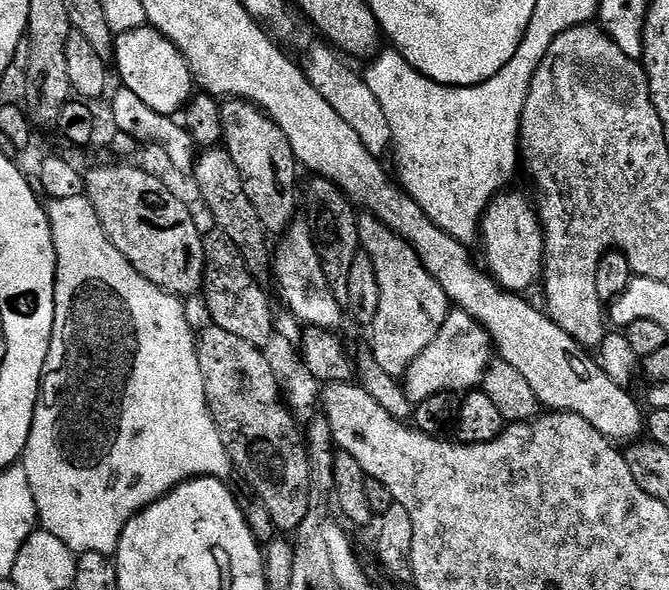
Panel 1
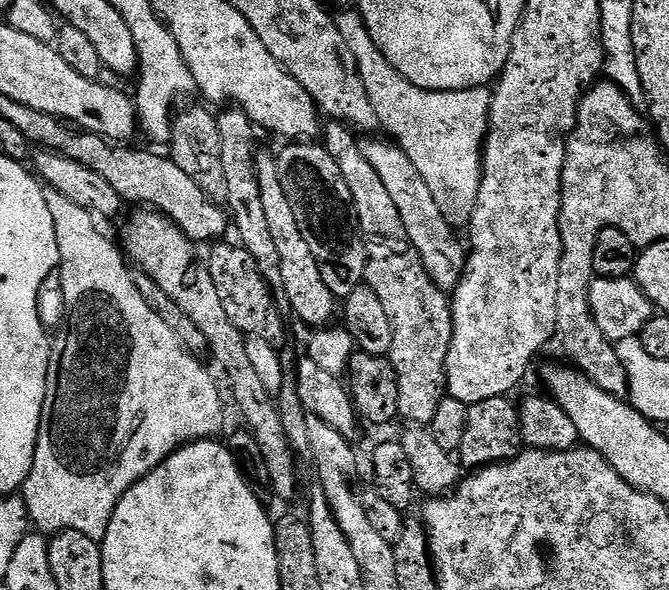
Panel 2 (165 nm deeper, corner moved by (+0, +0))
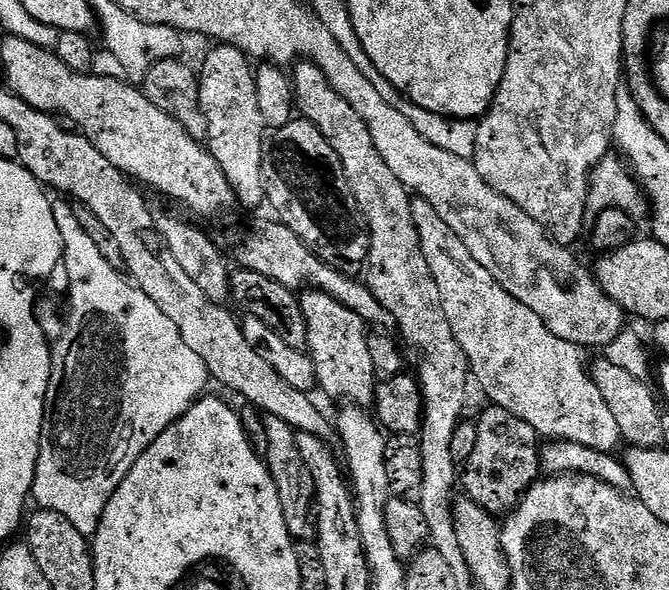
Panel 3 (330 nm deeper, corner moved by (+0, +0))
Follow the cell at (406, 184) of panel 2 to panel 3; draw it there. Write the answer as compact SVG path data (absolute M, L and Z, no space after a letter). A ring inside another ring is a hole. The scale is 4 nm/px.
M416 198L412 202L414 226L418 230L418 238L422 250L426 254L426 266L430 266L430 274L434 274L434 282L438 282L438 294L442 294L442 306L450 326L454 330L454 338L462 346L468 359L471 375L480 383L480 388L489 396L491 403L498 408L510 410L522 422L534 426L541 437L552 440L569 440L582 446L590 446L594 450L615 453L616 447L622 444L620 427L613 411L602 398L602 390L597 386L590 371L589 361L584 361L585 349L574 342L566 342L566 338L558 338L530 310L514 298L514 294L506 291L502 285L486 270L486 266L474 262L474 254L466 250L462 238L442 222L442 214L430 206L430 202Z

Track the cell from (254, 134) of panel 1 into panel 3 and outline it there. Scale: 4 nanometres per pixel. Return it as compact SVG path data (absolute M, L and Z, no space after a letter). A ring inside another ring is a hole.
M304 290L299 293L299 298L308 327L306 351L316 367L319 391L349 405L375 405L378 377L374 370L374 358L370 358L369 325L358 318L354 310L325 292Z

